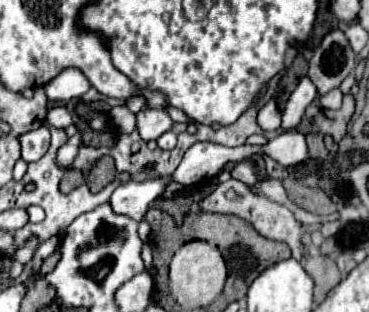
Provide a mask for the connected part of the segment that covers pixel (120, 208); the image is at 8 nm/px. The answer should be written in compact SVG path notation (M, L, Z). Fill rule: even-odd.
M158 176L150 180L142 180L142 182L132 180L114 190L110 198L110 206L116 214L124 214L140 222L146 210L150 208L150 204L164 194L166 186L168 186L168 180L158 178Z

